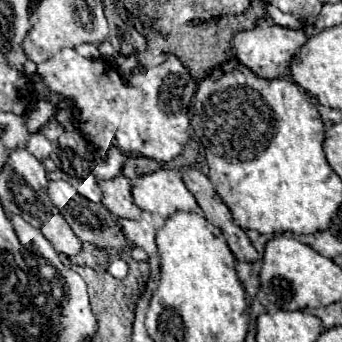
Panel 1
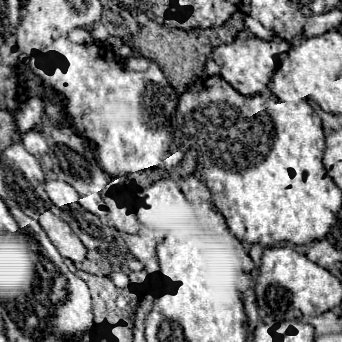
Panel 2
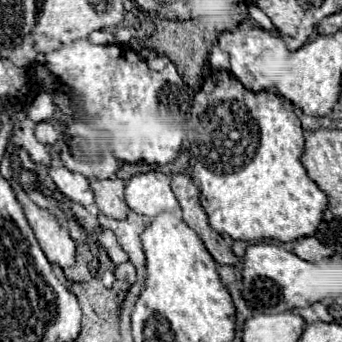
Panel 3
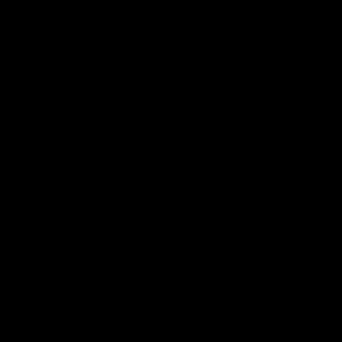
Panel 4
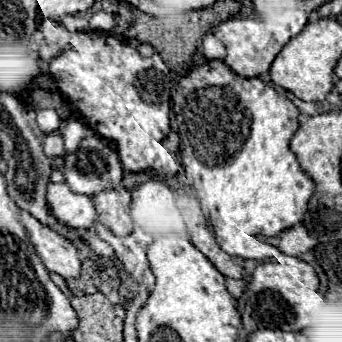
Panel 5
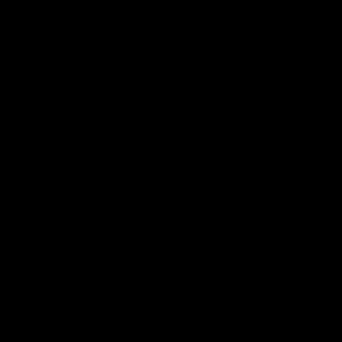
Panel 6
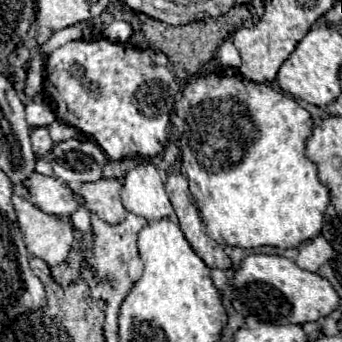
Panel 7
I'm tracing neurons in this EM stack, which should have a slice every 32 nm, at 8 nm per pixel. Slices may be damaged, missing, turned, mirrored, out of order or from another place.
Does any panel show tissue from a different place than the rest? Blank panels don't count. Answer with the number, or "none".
none

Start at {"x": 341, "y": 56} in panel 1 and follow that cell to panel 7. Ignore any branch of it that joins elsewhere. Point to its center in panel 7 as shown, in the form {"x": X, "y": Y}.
{"x": 310, "y": 75}

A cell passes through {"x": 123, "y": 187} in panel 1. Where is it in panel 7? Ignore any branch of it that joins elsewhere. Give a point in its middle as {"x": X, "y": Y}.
{"x": 102, "y": 197}

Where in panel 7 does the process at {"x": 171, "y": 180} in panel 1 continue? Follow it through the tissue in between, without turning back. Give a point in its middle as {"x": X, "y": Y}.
{"x": 144, "y": 190}

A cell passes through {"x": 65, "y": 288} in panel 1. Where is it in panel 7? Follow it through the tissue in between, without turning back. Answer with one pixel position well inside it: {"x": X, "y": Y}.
{"x": 0, "y": 285}

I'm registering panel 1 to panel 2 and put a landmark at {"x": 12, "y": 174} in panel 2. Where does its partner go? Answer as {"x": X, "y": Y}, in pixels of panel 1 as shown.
{"x": 14, "y": 176}

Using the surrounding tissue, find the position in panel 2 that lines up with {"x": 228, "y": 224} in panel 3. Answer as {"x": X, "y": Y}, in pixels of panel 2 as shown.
{"x": 245, "y": 227}

